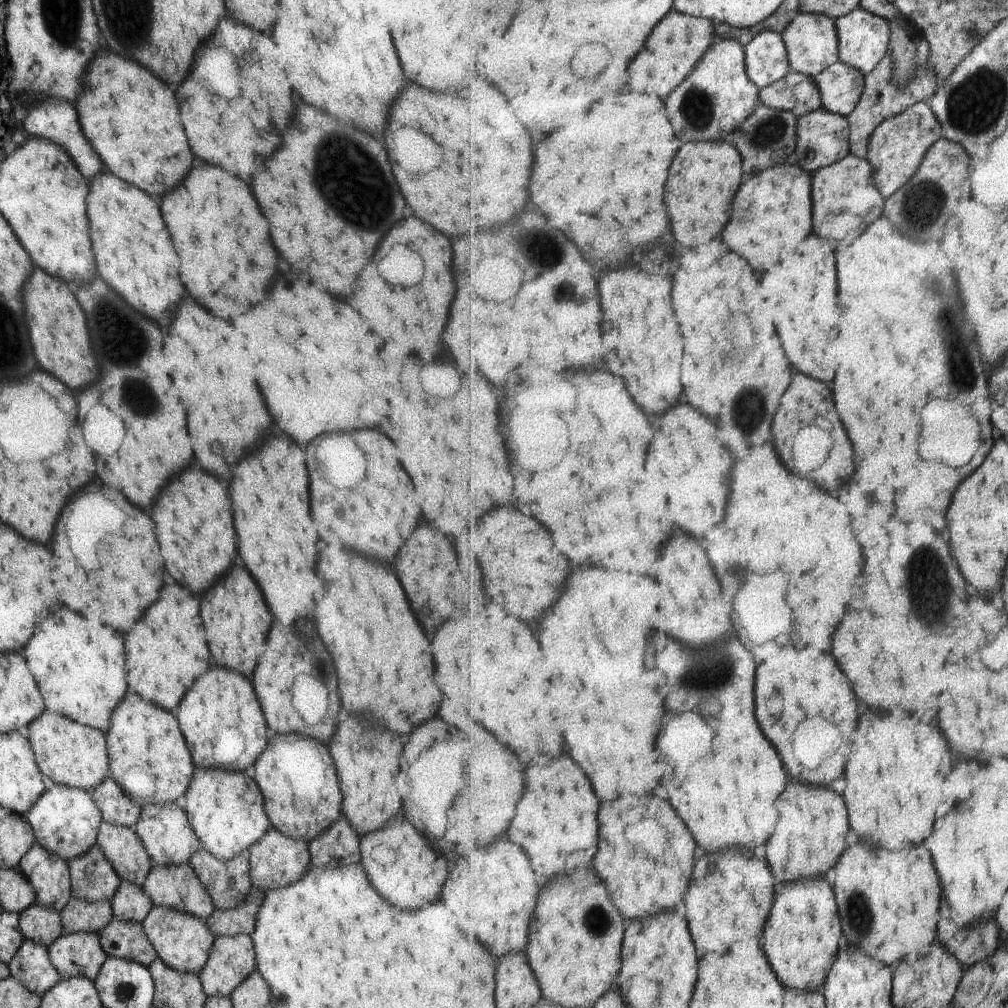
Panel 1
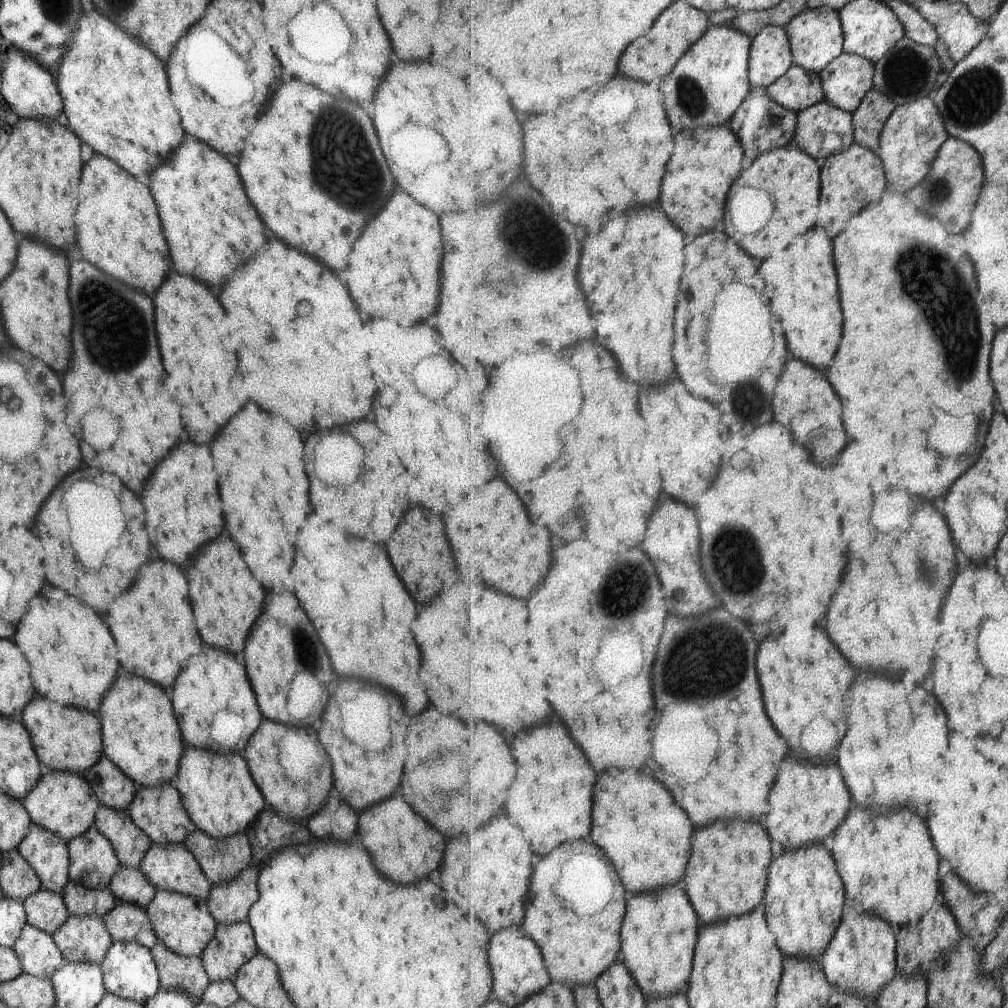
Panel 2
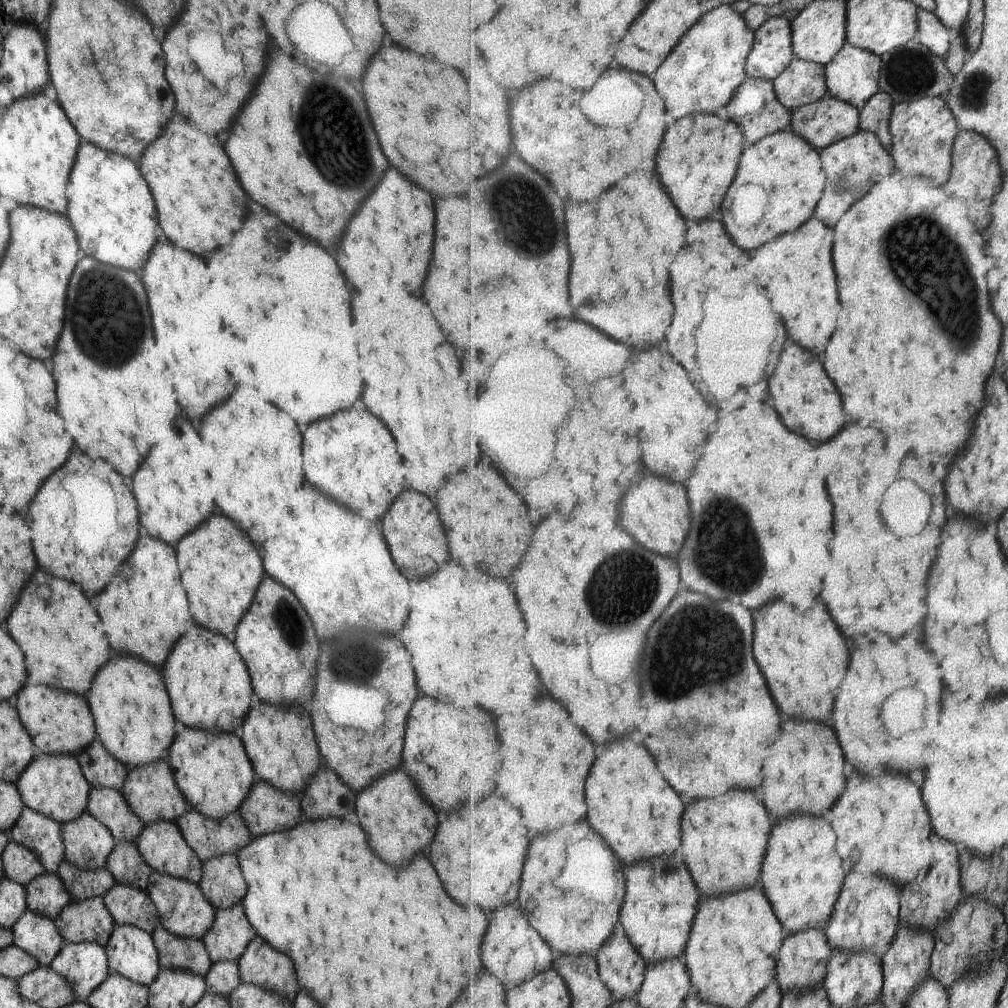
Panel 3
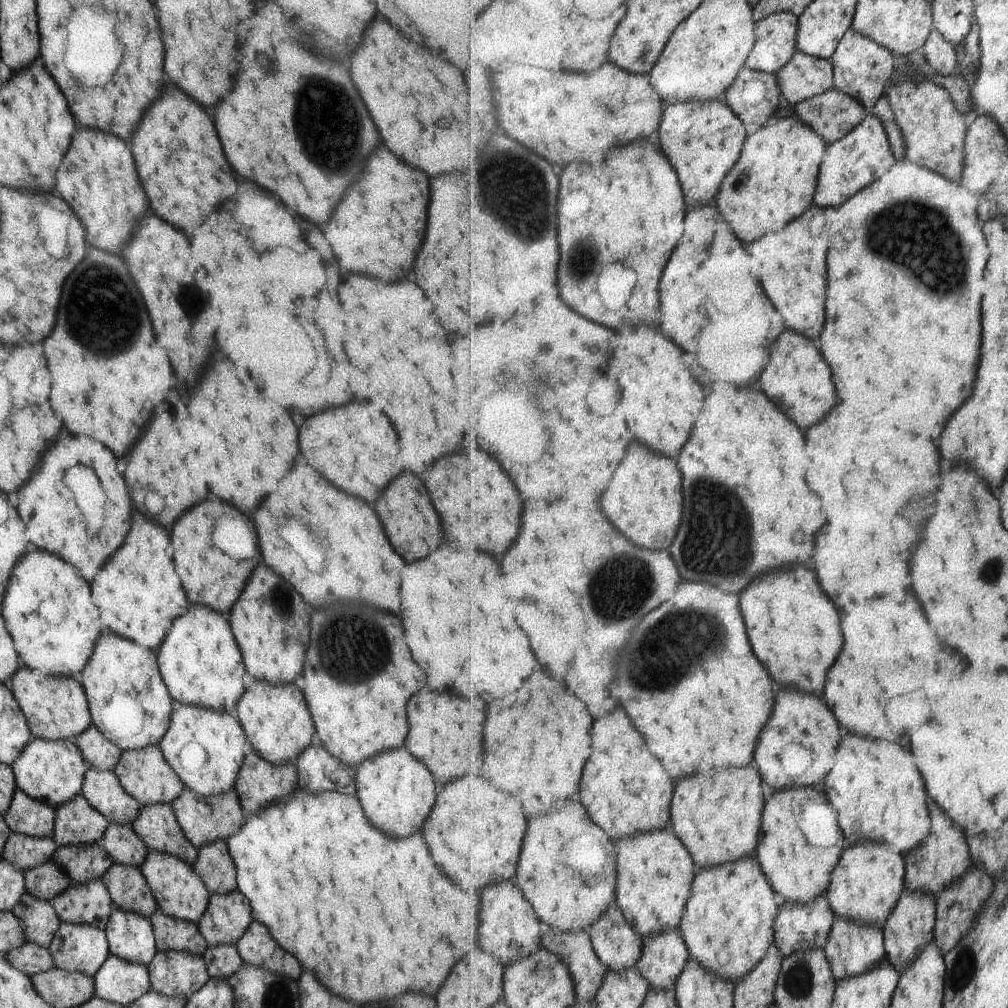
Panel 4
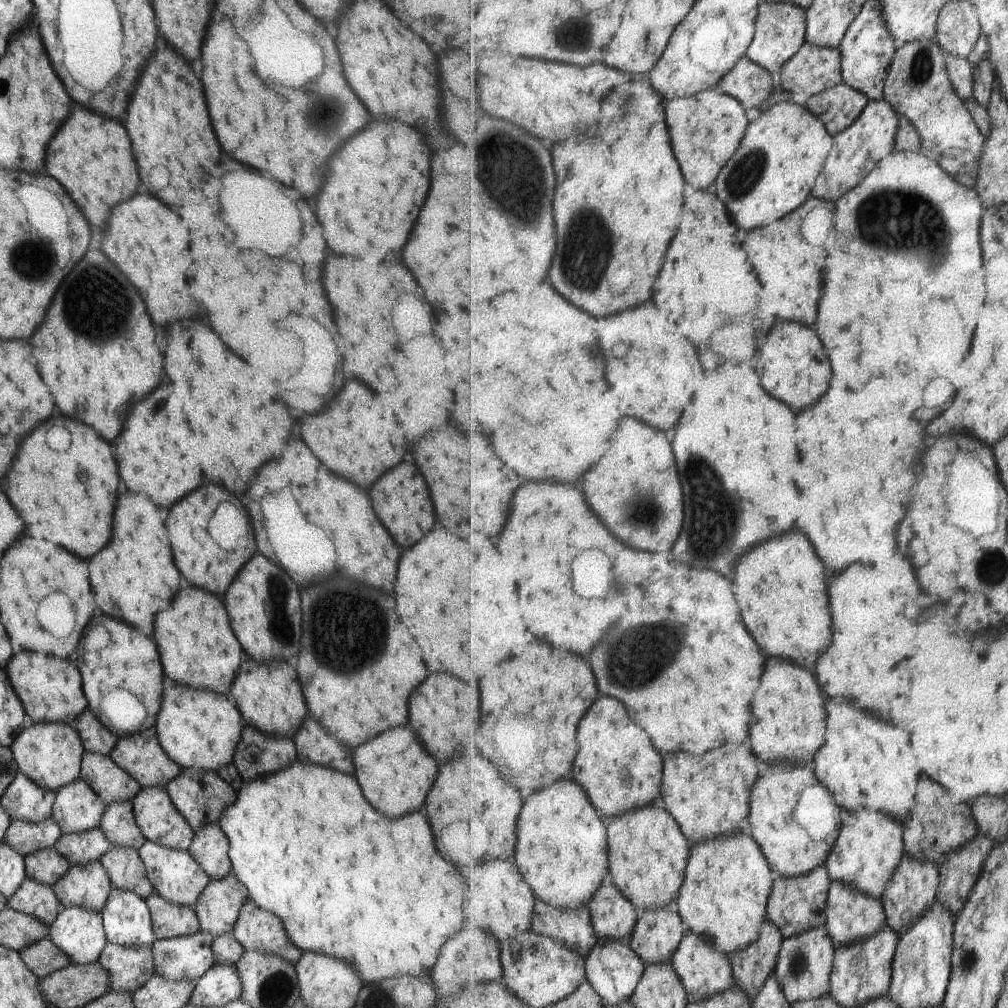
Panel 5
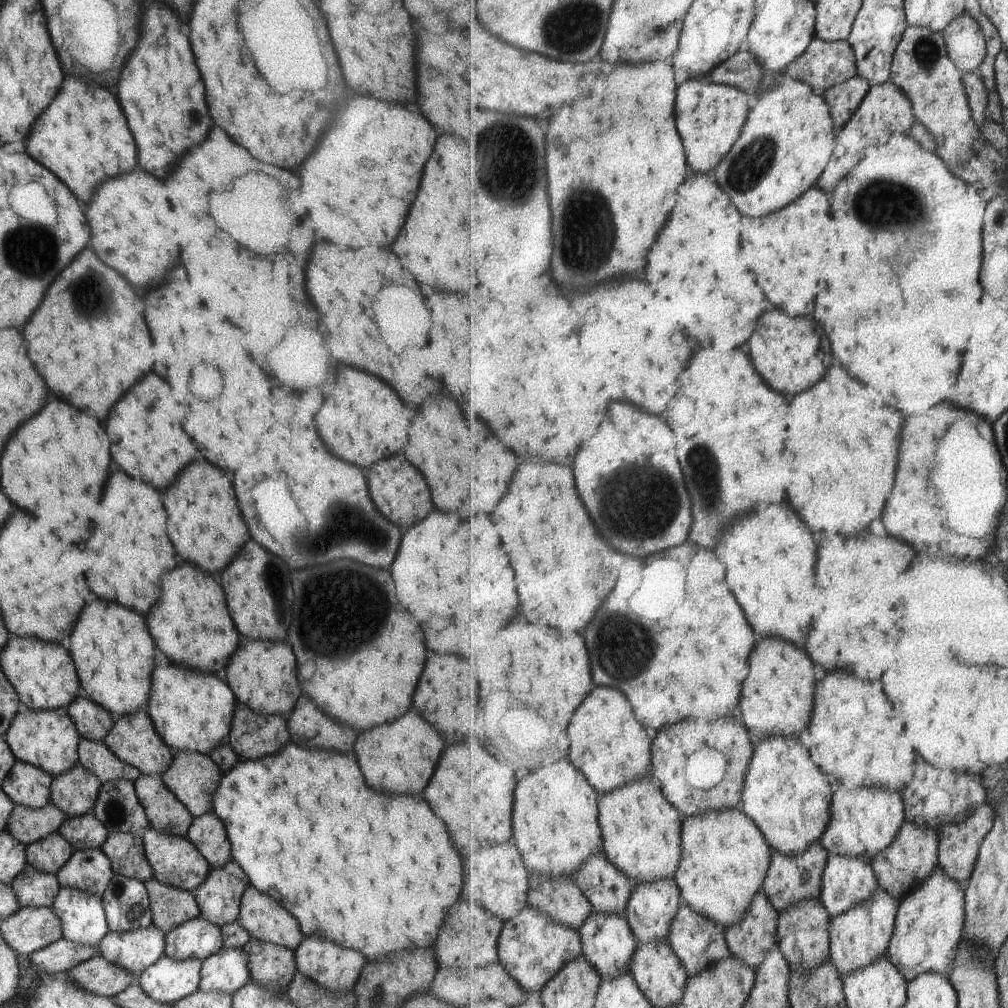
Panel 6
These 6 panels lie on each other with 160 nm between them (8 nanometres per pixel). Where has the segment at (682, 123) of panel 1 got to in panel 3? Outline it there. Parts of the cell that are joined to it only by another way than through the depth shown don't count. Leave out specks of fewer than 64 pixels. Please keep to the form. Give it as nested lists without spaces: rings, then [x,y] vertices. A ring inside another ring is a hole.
[[[730,5],[707,11],[652,77],[669,112],[679,120],[695,113],[713,115],[719,108],[726,108],[748,77],[746,64],[755,44],[756,33],[743,14],[735,12]]]

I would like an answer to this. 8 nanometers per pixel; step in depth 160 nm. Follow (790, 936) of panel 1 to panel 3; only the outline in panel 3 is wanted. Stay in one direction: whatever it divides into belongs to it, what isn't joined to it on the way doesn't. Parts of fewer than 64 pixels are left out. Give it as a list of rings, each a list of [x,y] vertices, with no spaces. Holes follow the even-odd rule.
[[[799,813],[777,821],[762,870],[763,889],[787,935],[824,927],[836,909],[848,872],[837,850],[837,833],[824,817]]]

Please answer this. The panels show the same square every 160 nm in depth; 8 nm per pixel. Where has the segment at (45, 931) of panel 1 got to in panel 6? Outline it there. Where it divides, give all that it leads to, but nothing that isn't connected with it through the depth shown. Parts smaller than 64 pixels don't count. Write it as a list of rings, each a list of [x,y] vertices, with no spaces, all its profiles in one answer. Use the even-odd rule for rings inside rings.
[[[58,832],[24,847],[26,864],[49,874],[55,874],[67,862],[72,851],[73,847]]]

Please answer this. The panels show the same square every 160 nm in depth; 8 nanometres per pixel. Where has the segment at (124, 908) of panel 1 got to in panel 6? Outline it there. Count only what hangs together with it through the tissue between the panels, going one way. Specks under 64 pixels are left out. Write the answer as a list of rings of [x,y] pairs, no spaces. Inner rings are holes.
[[[125,779],[102,783],[91,811],[109,832],[140,834],[148,827],[134,784]]]

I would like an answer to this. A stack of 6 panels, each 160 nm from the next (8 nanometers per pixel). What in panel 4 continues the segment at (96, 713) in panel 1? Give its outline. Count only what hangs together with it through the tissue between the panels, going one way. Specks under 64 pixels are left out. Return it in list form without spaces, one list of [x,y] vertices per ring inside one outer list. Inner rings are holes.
[[[35,550],[25,554],[11,570],[9,586],[1,604],[1,616],[5,620],[5,628],[13,640],[17,650],[19,666],[27,666],[37,674],[55,674],[55,676],[69,676],[79,672],[85,666],[101,630],[97,624],[97,608],[89,600],[89,584],[75,574],[75,570],[59,560],[53,554]],[[51,596],[63,596],[71,604],[71,612],[67,622],[79,626],[79,634],[47,634],[49,626],[37,616],[37,606],[41,600]]]

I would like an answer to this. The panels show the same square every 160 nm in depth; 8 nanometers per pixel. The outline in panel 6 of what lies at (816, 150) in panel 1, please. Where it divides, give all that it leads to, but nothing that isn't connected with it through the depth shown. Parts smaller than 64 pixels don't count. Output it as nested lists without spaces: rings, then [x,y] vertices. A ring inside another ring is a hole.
[[[856,75],[843,84],[833,86],[821,93],[830,106],[837,131],[852,120],[871,88],[872,86],[865,78]]]

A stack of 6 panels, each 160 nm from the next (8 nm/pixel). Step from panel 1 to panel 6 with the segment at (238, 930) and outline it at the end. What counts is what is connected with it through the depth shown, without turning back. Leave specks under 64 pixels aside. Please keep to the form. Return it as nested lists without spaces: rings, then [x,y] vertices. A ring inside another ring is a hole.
[[[212,810],[192,818],[186,839],[195,845],[210,868],[222,867],[231,859],[223,823]]]

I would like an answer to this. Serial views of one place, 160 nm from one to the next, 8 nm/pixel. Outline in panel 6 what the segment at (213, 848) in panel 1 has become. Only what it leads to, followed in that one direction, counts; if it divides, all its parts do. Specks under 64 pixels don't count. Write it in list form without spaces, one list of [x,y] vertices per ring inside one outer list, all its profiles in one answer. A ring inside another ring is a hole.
[[[163,664],[157,666],[150,676],[145,710],[161,740],[174,752],[191,751],[207,755],[212,748],[225,742],[236,702],[227,684],[219,678]]]

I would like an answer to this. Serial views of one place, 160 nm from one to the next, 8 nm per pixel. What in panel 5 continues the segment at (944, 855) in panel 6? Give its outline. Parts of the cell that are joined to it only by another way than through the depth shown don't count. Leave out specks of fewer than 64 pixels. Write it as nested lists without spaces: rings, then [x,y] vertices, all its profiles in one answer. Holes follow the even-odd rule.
[[[977,836],[967,846],[953,851],[939,866],[941,884],[936,900],[948,907],[955,920],[965,908],[994,846],[995,842],[991,837]]]

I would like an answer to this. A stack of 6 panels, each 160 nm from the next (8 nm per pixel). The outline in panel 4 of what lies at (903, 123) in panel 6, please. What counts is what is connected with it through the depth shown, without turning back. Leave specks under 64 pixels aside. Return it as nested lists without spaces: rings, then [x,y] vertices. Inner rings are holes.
[[[869,113],[868,118],[865,118],[853,133],[828,145],[826,158],[820,168],[821,186],[817,188],[815,204],[823,208],[843,206],[849,198],[853,198],[855,194],[861,193],[861,190],[872,186],[873,182],[888,174],[895,166],[895,162],[896,156],[885,124],[881,122],[881,118]]]

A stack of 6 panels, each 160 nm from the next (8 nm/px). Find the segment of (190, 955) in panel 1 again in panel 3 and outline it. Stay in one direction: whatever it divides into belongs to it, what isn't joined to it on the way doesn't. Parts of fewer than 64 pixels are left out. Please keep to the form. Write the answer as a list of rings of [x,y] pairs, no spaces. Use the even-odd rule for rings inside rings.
[[[151,871],[148,876],[146,894],[156,908],[160,927],[179,939],[201,939],[214,921],[215,909],[203,896],[198,885],[187,882],[185,879]]]

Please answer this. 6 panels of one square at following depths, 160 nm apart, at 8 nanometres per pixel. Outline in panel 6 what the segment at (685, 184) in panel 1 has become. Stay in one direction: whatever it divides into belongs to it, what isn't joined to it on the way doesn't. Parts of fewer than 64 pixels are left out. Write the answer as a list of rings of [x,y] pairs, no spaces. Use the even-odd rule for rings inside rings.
[[[705,78],[689,79],[678,86],[675,114],[677,130],[681,132],[681,138],[685,138],[685,152],[689,154],[689,166],[693,166],[695,172],[709,174],[723,162],[723,158],[731,152],[731,148],[739,140],[741,130],[743,130],[745,122],[748,121],[749,95],[737,87],[709,83]]]

